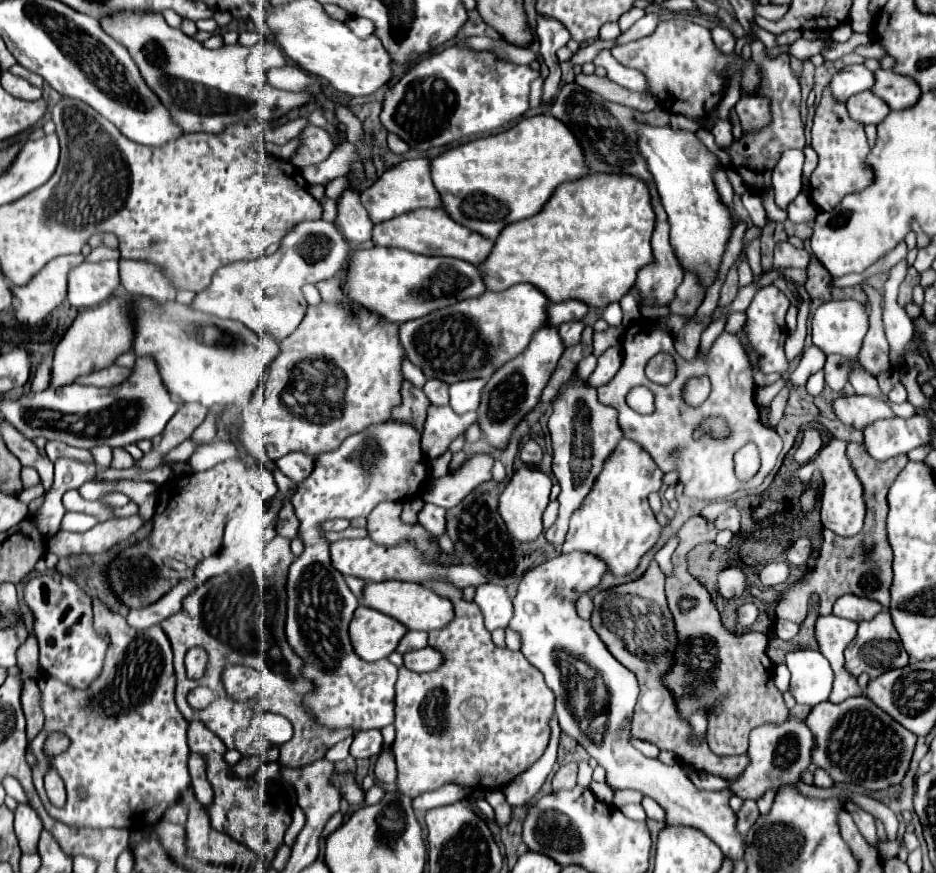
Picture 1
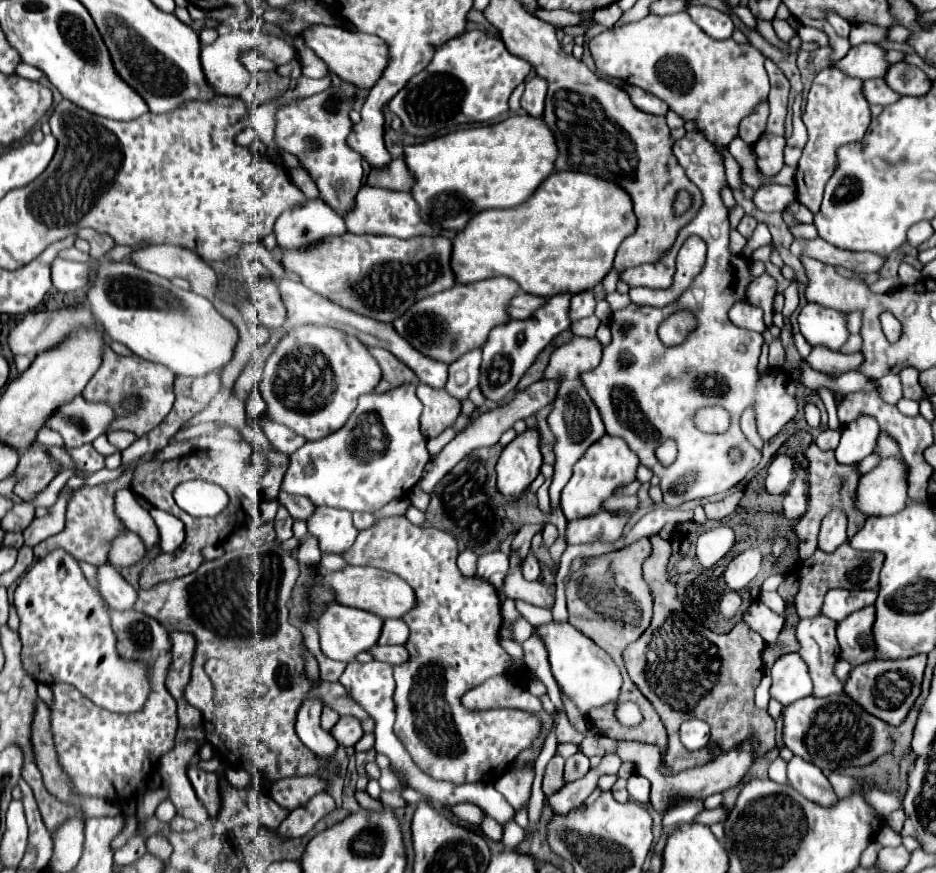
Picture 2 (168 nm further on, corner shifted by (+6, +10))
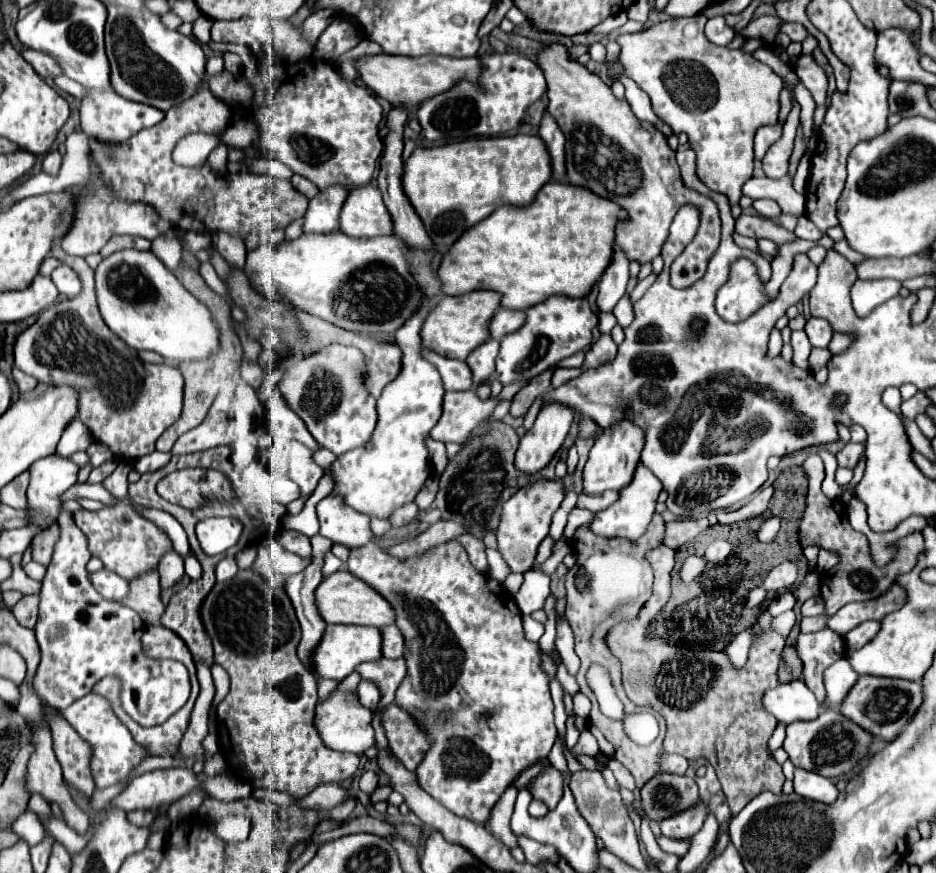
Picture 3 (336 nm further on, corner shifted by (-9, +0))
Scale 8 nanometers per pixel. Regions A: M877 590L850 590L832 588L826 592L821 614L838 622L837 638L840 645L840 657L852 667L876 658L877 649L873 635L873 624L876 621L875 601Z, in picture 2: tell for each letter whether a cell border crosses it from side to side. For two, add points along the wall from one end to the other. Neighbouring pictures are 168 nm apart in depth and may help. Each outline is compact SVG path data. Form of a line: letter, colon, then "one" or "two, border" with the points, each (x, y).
A: two, border (874, 605), (870, 604), (859, 608), (838, 622)

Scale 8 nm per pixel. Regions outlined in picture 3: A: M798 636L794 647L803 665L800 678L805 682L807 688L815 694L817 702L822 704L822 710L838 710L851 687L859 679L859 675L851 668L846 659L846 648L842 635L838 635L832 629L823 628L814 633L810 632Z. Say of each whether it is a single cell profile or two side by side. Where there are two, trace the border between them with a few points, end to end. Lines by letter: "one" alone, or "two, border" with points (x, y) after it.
A: two, border (845, 658), (838, 658), (822, 673), (825, 689), (823, 704)

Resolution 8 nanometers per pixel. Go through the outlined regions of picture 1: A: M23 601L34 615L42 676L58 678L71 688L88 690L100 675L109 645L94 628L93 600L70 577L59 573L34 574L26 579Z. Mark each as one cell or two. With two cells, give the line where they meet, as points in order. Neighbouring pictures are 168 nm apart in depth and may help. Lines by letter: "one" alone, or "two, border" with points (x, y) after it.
A: one

